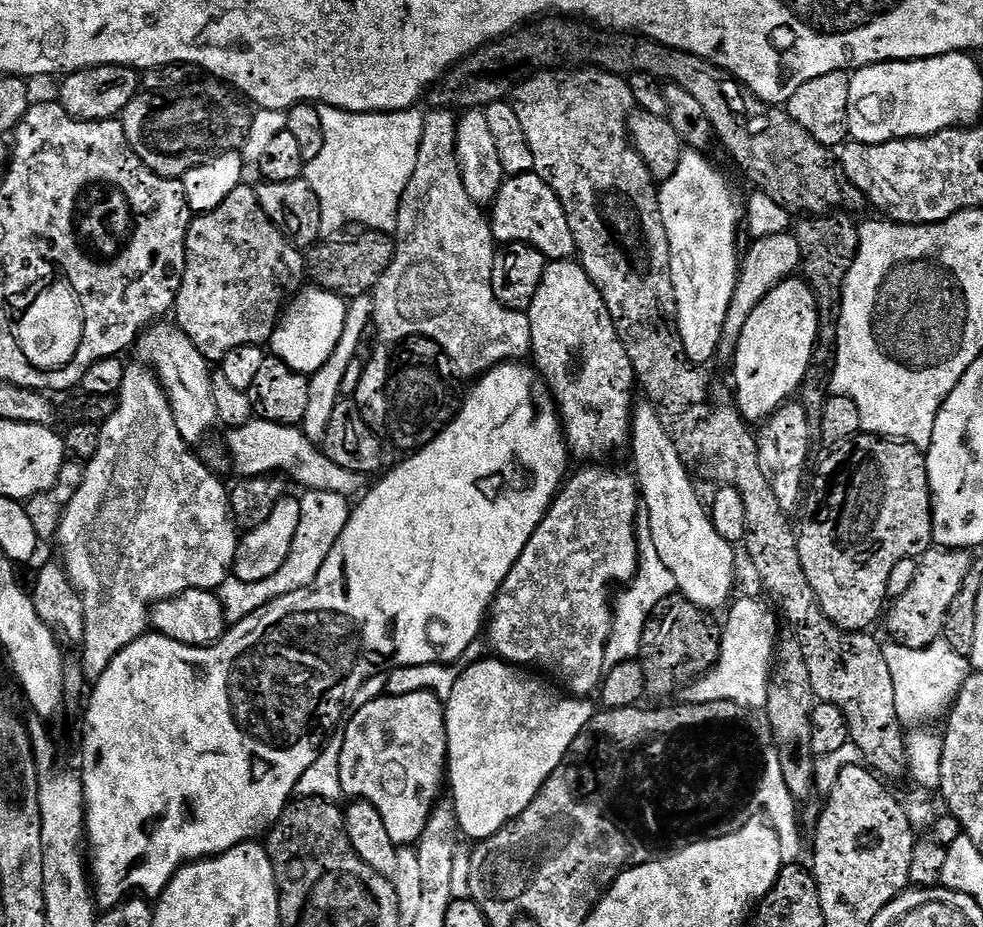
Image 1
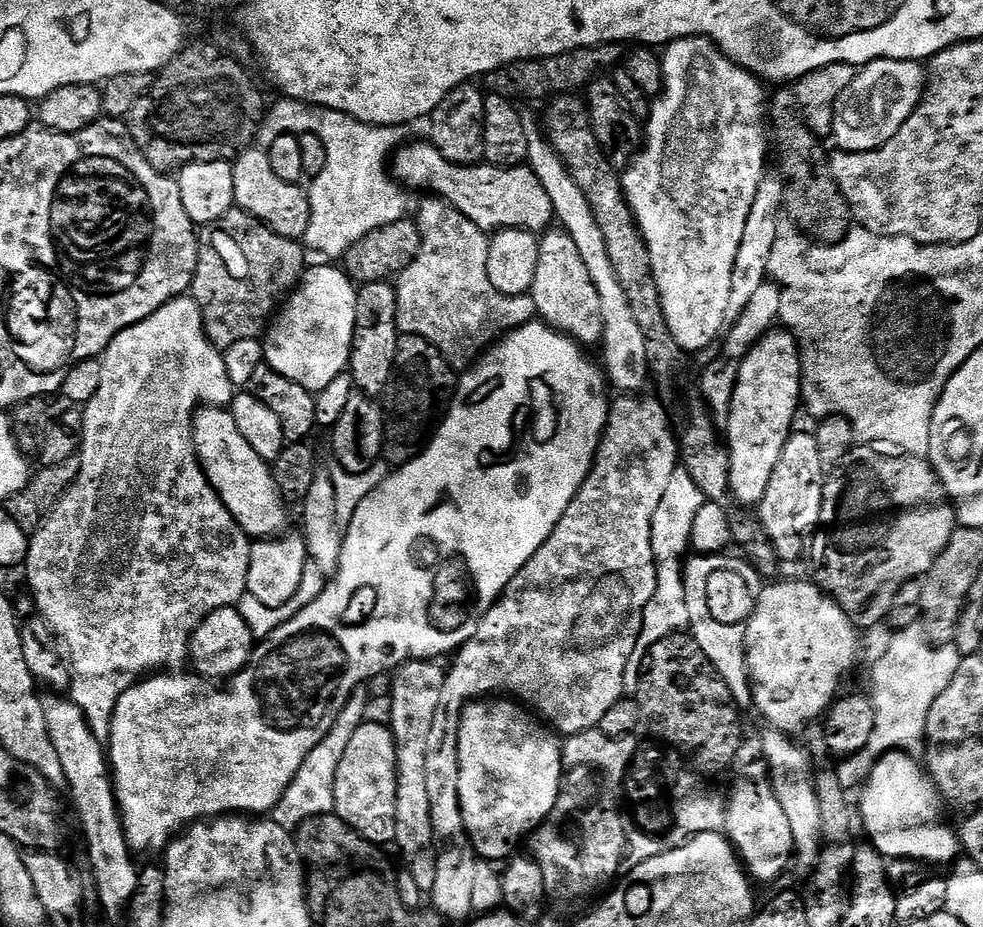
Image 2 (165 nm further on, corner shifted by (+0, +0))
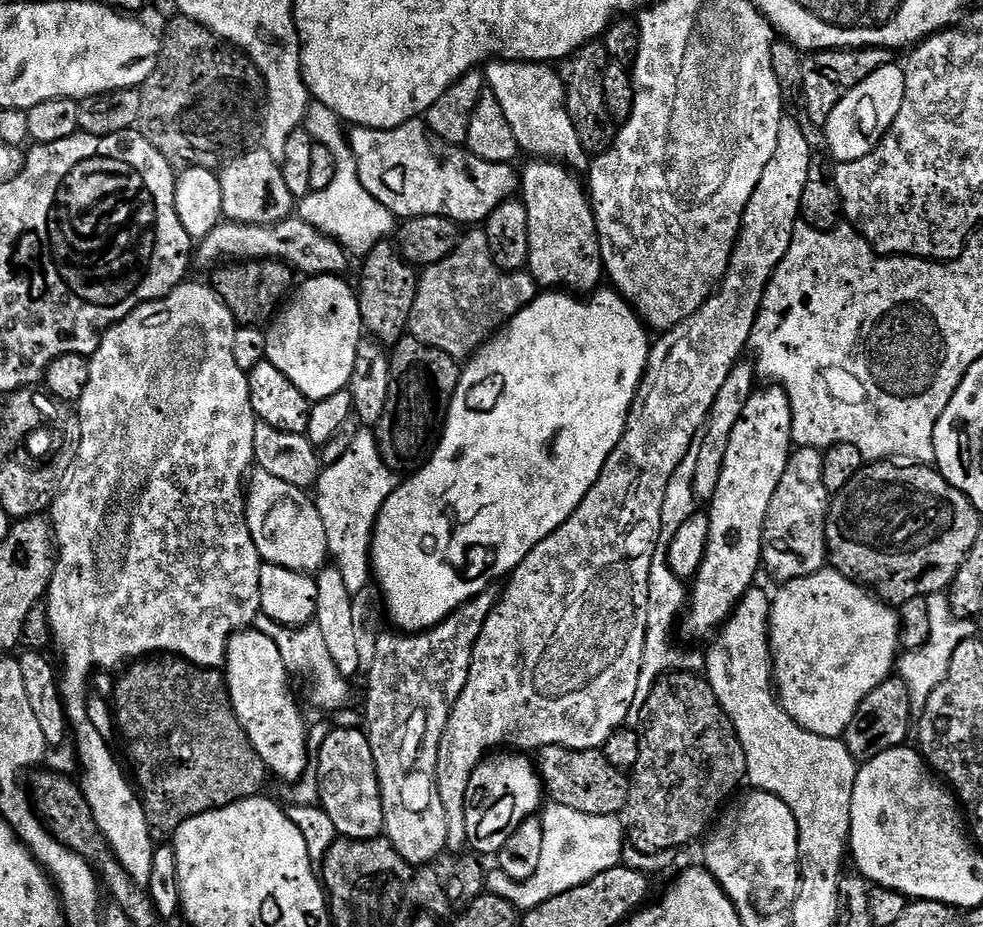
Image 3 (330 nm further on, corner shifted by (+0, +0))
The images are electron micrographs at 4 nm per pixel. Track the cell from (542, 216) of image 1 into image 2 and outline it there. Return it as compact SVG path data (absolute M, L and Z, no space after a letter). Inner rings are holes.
M431 142L412 143L397 148L390 161L391 175L405 189L421 188L424 194L441 197L487 234L495 234L501 228L521 228L527 232L543 234L553 227L554 206L550 194L542 182L538 182L531 168L497 168L487 162L452 164L442 158Z

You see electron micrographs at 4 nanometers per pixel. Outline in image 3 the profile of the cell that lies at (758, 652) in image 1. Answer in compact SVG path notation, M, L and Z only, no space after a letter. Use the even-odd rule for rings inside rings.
M825 566L820 571L810 574L806 578L789 580L779 585L780 593L771 597L772 612L768 615L768 626L770 629L770 645L772 648L772 674L774 677L774 687L778 693L780 705L790 714L798 726L802 726L810 734L818 734L822 738L834 738L835 740L843 737L845 730L850 726L858 706L883 680L889 679L893 675L894 665L898 660L898 649L900 648L900 618L899 615L887 603L875 600L861 585L854 580L837 572L831 566Z

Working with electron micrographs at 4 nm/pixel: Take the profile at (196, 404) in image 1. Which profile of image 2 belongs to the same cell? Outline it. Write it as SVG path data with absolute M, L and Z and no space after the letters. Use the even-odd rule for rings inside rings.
M201 407L195 413L192 421L192 437L196 454L200 457L200 465L204 468L210 486L222 498L226 510L230 510L230 514L238 522L238 526L242 526L244 533L249 538L279 537L287 529L284 527L288 524L289 505L286 503L284 495L278 490L276 477L269 461L254 454L254 446L250 446L250 442L246 442L246 438L242 438L242 430L238 430L238 422L234 422L231 411L227 407Z

